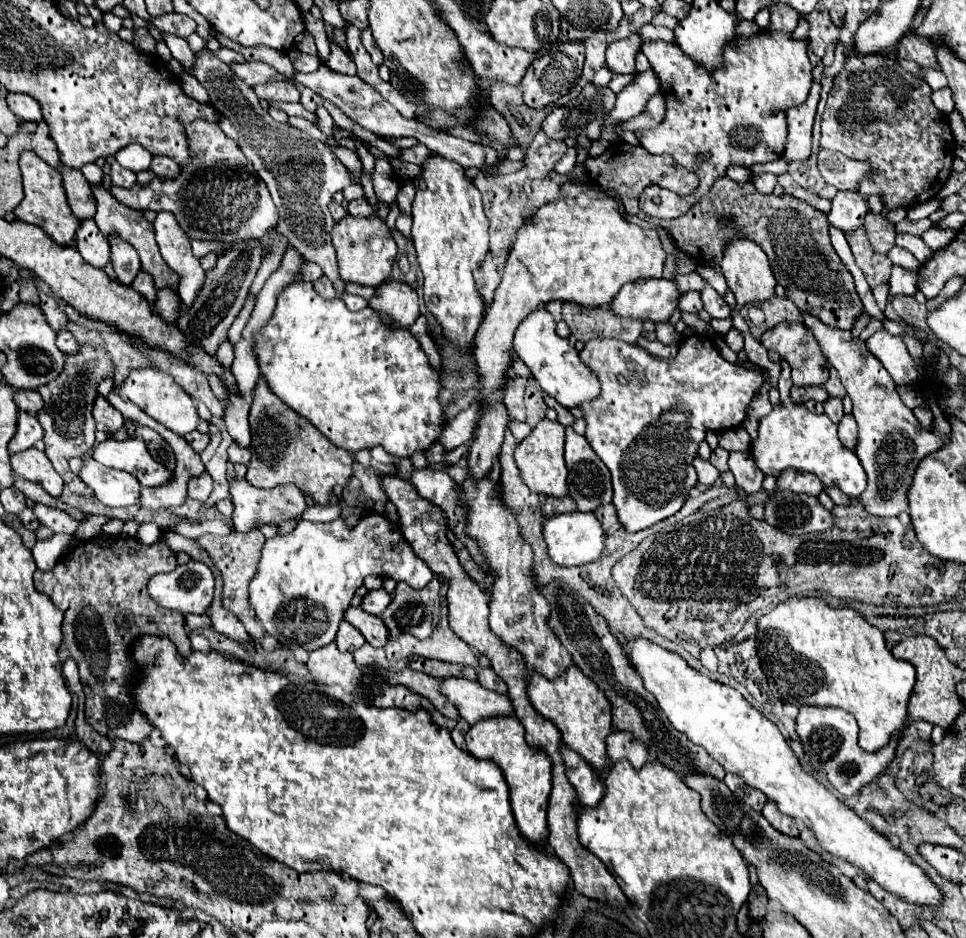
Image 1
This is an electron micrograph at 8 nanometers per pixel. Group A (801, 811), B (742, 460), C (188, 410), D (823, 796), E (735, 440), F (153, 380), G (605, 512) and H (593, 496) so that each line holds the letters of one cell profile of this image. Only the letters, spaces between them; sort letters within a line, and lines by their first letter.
A D
B
C F
E
G
H

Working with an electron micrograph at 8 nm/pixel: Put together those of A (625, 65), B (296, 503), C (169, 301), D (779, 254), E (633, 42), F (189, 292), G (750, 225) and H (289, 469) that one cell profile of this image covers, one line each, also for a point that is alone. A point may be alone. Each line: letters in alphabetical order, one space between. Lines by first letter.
A E
B
C
D G
F
H

